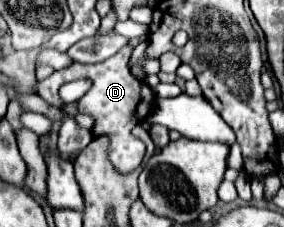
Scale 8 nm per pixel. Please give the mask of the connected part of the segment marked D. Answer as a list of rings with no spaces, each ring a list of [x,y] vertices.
[[[127,42],[115,56],[103,60],[103,62],[97,62],[97,64],[79,64],[75,62],[71,68],[65,68],[65,70],[57,70],[53,72],[49,78],[45,80],[39,80],[33,90],[45,98],[49,104],[57,106],[57,108],[63,108],[67,106],[61,98],[59,98],[59,88],[71,80],[81,80],[81,78],[87,78],[91,80],[91,88],[85,92],[85,96],[81,96],[77,100],[77,110],[81,114],[89,114],[93,118],[93,130],[95,130],[95,136],[107,136],[109,138],[109,148],[107,148],[107,156],[111,160],[111,164],[121,172],[133,172],[141,160],[143,160],[143,154],[145,154],[145,146],[141,140],[137,140],[133,134],[131,134],[131,128],[135,124],[141,124],[147,114],[151,114],[151,106],[155,104],[155,92],[141,80],[137,80],[131,72],[129,72],[129,58],[131,58],[131,52],[133,52],[133,46],[131,42]]]

